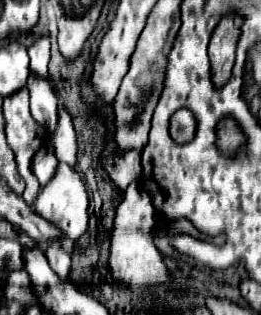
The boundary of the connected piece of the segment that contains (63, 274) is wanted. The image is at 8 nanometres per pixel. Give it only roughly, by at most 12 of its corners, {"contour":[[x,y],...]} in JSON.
{"contour":[[61,240],[45,248],[53,272],[61,280],[71,276],[71,254]]}

